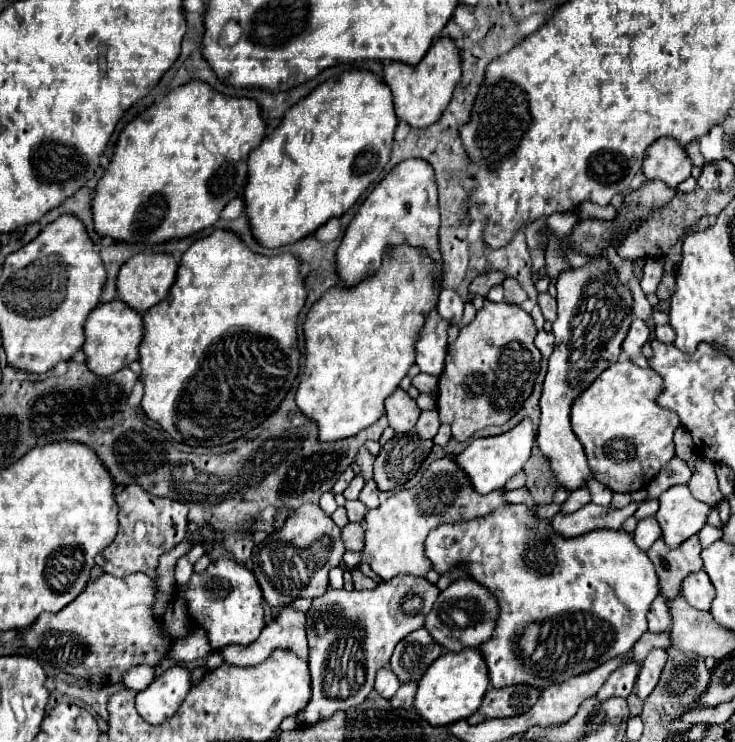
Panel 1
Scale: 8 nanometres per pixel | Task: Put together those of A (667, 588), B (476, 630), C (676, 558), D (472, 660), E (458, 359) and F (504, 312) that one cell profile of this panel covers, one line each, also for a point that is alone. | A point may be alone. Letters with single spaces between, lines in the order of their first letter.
A C
B
D
E F

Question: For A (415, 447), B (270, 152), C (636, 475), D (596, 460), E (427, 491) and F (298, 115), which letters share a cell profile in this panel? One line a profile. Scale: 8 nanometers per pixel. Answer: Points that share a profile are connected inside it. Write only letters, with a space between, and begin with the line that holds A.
A
B F
C D
E

